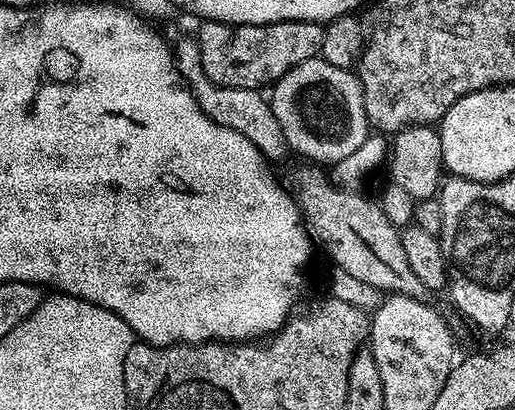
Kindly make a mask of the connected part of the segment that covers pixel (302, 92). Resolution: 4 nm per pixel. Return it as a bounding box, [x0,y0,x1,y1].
[269,57,369,165]

